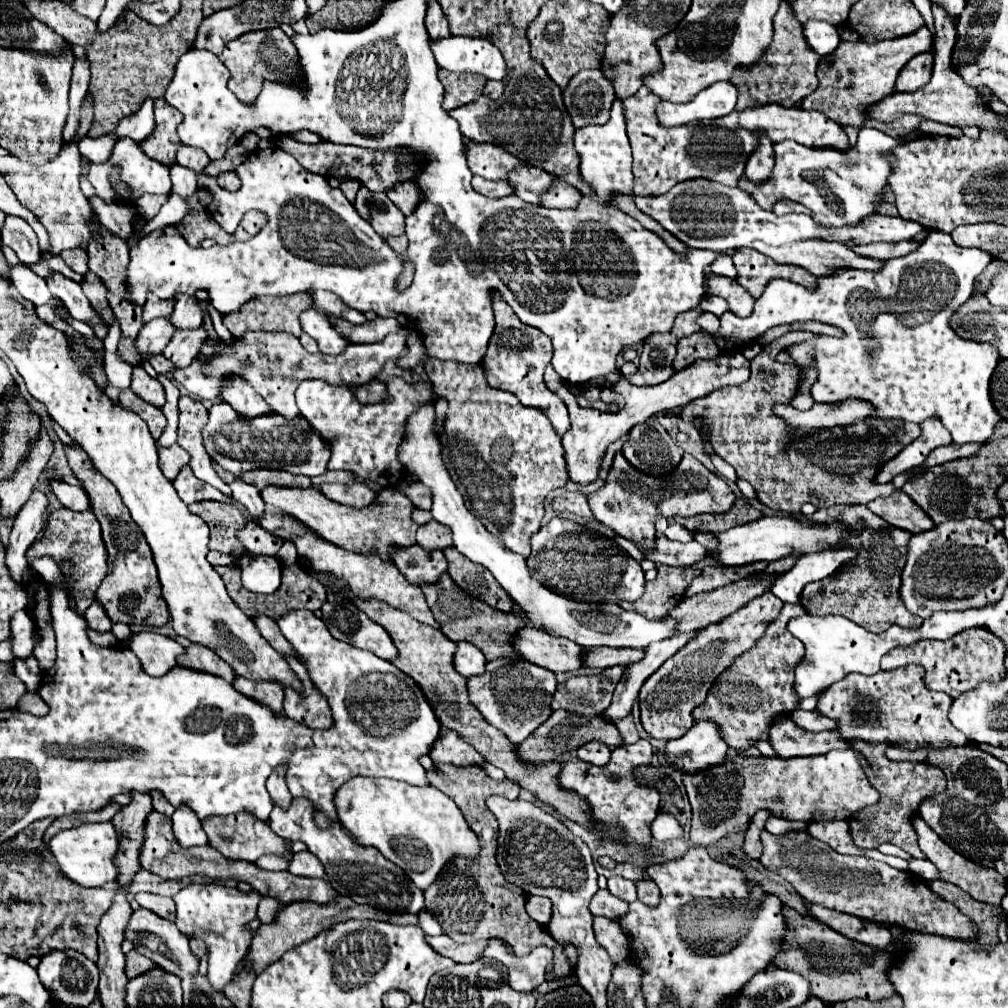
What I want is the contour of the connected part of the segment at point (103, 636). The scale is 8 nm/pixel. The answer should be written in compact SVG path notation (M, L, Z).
M87 629L87 633L95 645L117 645L117 639L113 633L99 633L93 629Z

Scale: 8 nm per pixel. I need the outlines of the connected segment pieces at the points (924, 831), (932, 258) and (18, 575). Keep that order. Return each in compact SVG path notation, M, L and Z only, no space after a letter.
M915 815L915 819L913 819L913 827L915 827L915 833L919 837L919 847L925 853L925 859L929 859L939 869L939 879L941 881L957 885L959 889L967 891L971 897L975 897L981 903L1001 905L1001 899L1007 895L1005 877L1001 877L995 869L989 869L989 867L983 867L983 865L975 865L973 861L969 861L963 855L959 855L957 851L953 851L919 815Z
M930 231L915 251L885 261L885 267L879 273L837 269L831 277L819 277L819 285L815 291L809 291L793 281L775 279L755 301L755 309L749 317L723 319L721 329L713 335L713 339L723 351L727 351L755 341L769 327L793 321L817 319L821 323L839 327L843 331L843 339L817 335L815 339L799 343L787 351L799 367L815 367L819 371L819 379L811 387L811 395L817 403L863 399L875 407L873 417L877 419L901 419L921 423L927 417L935 417L951 433L955 443L985 443L993 437L995 423L1001 421L989 397L989 379L999 363L999 355L997 349L989 343L975 343L957 337L955 331L949 327L949 317L973 295L975 277L989 263L989 253L973 247L957 247L950 234Z
M33 491L31 497L29 497L29 501L17 513L13 531L9 535L7 565L9 565L11 577L15 581L19 581L19 583L23 581L23 575L29 569L29 563L25 559L25 551L39 537L39 531L43 527L45 507L47 507L47 495L41 493L41 491Z

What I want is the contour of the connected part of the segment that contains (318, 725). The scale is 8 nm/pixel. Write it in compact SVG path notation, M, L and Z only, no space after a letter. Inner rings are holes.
M287 657L291 669L297 673L297 677L301 679L303 687L305 687L305 697L297 695L293 689L285 691L285 713L297 721L307 725L309 729L329 729L329 725L333 725L333 715L329 713L329 703L325 701L325 697L319 693L319 689L313 685L309 671L295 659L295 657Z

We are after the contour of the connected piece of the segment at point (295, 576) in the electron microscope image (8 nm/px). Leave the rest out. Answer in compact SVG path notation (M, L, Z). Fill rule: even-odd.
M297 563L285 565L283 571L281 571L281 577L283 577L281 587L273 595L255 595L255 593L249 593L247 589L243 589L243 585L237 585L237 583L225 583L225 587L227 587L227 593L231 595L231 599L237 603L237 607L241 611L245 611L245 615L251 617L251 619L255 619L259 615L267 615L267 617L277 621L277 617L283 617L285 613L289 613L293 609L317 611L327 601L327 589L315 577L309 577Z

